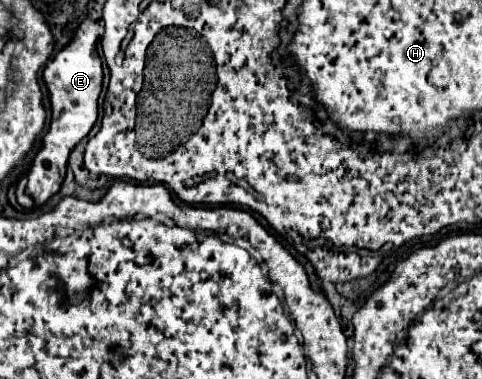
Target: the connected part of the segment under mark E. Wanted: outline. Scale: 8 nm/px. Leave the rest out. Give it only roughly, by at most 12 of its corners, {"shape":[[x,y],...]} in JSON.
{"shape":[[86,18],[44,66],[50,126],[28,172],[34,208],[60,190],[98,118],[102,26]]}

